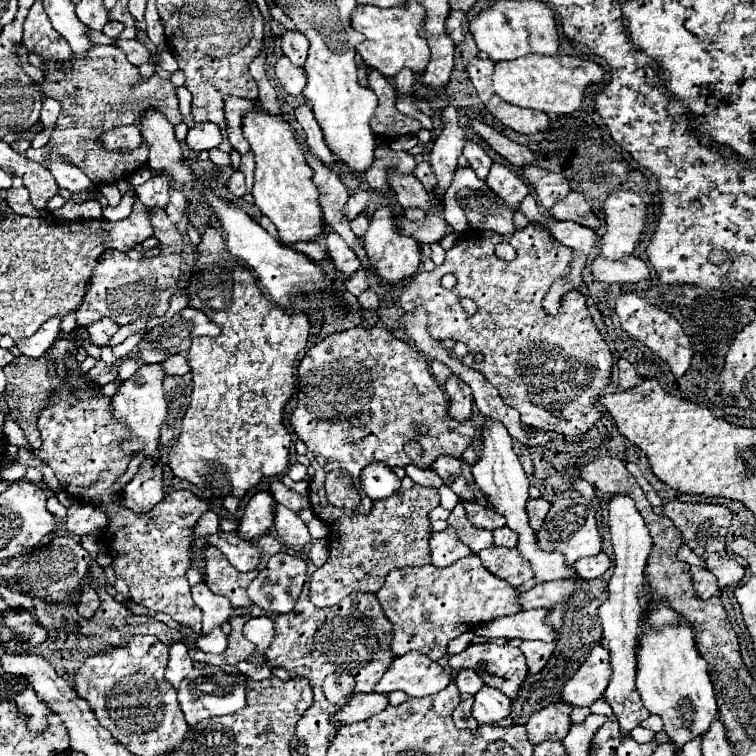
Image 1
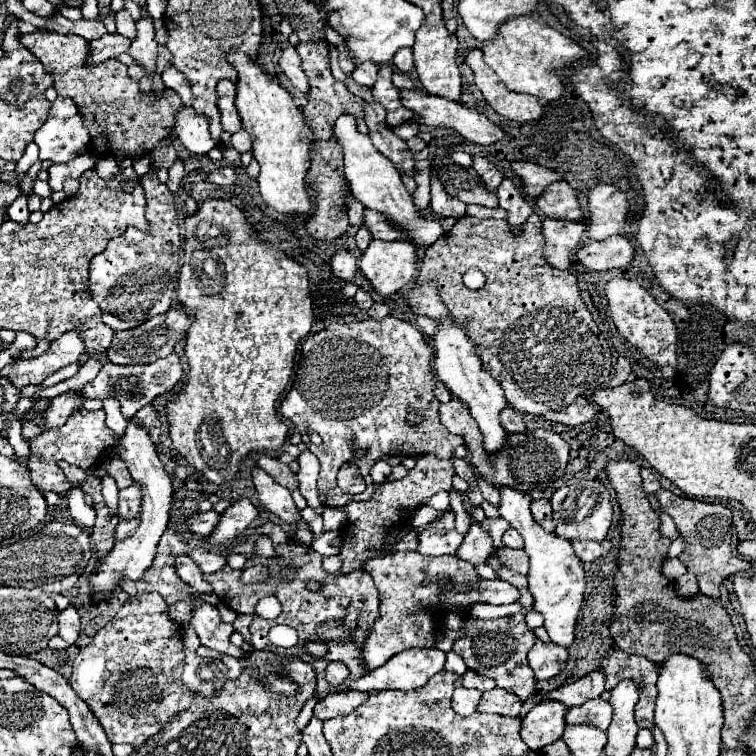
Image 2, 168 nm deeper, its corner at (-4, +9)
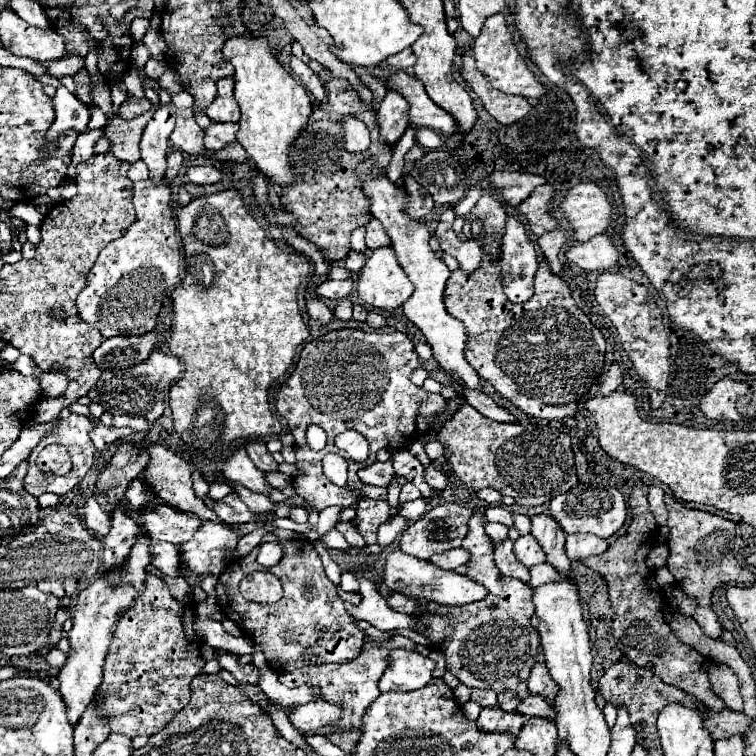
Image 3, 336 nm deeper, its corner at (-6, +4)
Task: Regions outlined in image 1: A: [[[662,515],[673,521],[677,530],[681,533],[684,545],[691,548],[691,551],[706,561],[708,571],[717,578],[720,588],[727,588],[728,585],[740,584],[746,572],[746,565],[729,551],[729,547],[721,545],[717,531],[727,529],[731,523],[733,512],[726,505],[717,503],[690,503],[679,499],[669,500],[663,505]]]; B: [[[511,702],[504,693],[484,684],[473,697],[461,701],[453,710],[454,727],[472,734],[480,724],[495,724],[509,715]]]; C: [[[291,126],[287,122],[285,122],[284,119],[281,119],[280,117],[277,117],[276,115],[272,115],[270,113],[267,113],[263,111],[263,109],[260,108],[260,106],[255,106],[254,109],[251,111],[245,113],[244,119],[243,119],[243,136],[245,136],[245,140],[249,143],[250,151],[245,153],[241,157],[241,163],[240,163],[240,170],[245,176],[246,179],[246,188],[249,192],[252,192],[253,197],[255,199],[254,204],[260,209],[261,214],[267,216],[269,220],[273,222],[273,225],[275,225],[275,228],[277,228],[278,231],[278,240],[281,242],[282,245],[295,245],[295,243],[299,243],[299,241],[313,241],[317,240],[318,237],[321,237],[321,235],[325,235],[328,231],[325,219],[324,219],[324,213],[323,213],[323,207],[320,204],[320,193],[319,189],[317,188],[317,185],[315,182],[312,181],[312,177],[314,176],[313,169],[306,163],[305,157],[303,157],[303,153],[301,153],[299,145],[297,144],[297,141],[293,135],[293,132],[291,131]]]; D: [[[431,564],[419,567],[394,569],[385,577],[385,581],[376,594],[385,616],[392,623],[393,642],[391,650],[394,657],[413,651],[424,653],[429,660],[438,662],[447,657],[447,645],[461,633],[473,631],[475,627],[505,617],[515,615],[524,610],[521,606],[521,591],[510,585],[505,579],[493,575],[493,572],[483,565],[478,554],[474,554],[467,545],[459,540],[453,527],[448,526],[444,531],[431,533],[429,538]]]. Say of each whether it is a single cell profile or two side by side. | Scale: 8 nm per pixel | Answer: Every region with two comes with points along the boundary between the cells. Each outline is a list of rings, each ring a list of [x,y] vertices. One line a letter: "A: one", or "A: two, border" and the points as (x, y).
A: one
B: two, border (474, 696), (471, 715), (480, 723)
C: two, border (250, 150), (255, 164), (252, 191)
D: two, border (473, 555), (463, 556), (446, 566), (439, 567), (431, 564)

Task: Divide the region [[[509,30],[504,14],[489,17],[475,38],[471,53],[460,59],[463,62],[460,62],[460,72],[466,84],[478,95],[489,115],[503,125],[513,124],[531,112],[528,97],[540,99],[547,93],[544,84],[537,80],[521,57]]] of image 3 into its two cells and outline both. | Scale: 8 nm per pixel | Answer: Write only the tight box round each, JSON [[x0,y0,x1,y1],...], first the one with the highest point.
[[470,14,546,99],[460,54,532,125]]

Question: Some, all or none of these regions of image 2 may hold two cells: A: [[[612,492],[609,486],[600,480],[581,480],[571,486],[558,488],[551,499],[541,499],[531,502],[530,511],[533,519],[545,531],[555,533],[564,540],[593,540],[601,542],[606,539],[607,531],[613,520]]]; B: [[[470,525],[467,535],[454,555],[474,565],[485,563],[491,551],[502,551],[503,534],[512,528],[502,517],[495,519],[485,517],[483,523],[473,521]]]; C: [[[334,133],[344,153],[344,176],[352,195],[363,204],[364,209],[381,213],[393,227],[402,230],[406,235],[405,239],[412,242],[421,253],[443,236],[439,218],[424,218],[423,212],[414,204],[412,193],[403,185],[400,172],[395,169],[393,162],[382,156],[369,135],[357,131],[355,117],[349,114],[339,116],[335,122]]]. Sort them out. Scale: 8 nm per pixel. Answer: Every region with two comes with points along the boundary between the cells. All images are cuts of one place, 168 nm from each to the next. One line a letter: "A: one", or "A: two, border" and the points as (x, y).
A: two, border (550, 500), (551, 516), (555, 525), (554, 532)
B: two, border (480, 524), (482, 530), (489, 537), (494, 550)
C: one

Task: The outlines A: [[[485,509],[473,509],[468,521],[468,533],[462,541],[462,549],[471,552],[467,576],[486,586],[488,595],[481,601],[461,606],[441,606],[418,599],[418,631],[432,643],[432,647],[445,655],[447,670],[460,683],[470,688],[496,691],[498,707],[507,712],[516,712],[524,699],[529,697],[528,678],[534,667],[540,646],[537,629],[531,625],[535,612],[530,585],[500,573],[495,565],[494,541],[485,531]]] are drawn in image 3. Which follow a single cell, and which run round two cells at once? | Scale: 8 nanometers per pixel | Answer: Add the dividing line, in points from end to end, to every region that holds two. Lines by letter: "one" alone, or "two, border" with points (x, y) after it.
A: one

